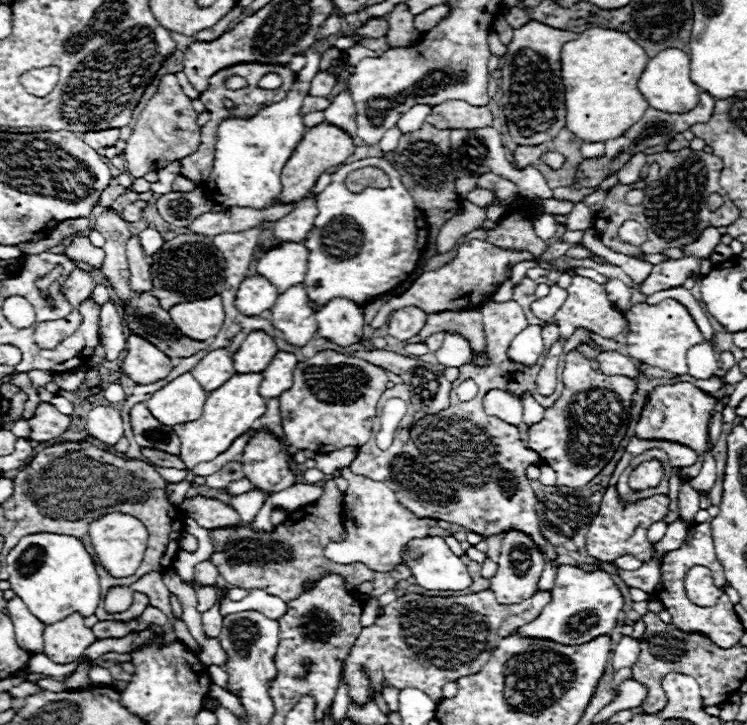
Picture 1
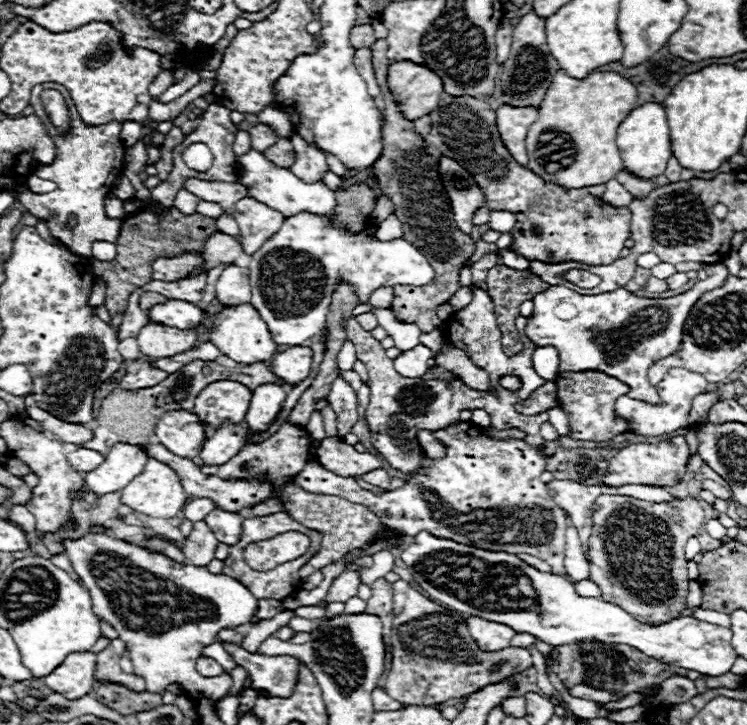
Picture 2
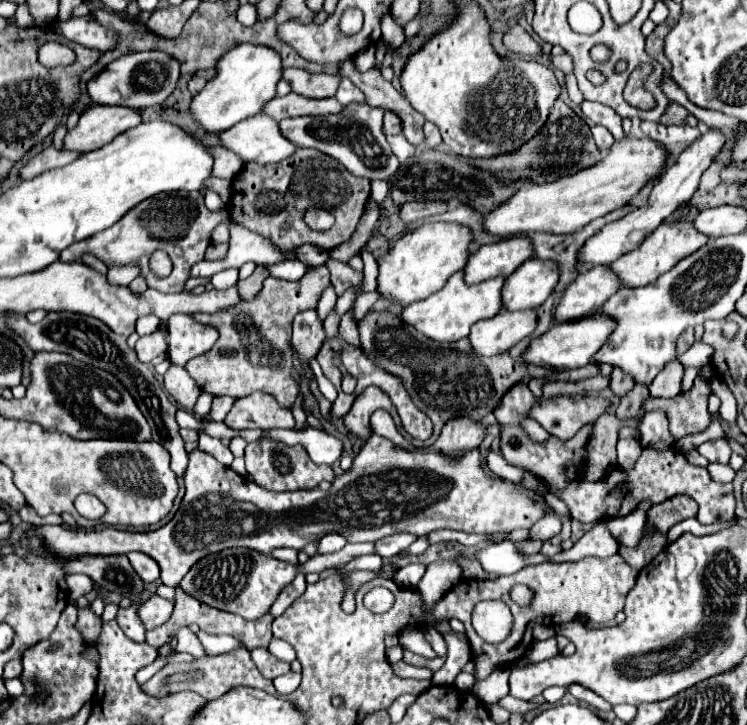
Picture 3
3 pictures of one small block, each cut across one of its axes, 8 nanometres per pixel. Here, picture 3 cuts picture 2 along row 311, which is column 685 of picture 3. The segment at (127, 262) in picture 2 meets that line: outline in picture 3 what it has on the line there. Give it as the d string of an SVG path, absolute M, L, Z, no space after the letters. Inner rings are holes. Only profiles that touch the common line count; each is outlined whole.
M672 102L672 104L666 108L666 112L664 112L664 116L660 118L660 122L662 122L664 126L682 126L682 124L686 124L686 118L688 118L688 110L686 110L684 106Z

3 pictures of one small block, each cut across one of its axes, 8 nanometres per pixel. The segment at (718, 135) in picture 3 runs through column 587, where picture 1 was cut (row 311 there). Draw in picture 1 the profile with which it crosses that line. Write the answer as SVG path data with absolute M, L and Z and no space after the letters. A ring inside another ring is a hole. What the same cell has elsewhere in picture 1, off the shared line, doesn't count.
M264 276L246 278L236 294L236 308L242 314L262 314L270 310L278 300L278 290Z

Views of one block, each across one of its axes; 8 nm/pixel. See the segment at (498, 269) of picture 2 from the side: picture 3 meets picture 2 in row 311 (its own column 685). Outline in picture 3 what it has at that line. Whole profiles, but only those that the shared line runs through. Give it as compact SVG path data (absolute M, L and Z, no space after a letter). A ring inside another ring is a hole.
M674 496L672 500L652 506L640 544L634 548L620 546L618 554L640 572L644 564L652 562L652 558L668 546L668 530L686 518L696 518L696 512L698 506L690 496Z

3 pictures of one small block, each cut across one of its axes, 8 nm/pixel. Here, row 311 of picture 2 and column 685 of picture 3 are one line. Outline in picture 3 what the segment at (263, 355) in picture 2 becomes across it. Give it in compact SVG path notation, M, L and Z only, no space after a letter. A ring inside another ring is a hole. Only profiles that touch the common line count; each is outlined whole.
M674 222L674 224L660 224L636 250L630 250L628 254L620 256L616 262L612 262L612 272L618 276L618 280L624 286L646 286L654 282L662 272L668 272L674 264L678 264L684 256L690 256L696 252L700 246L704 246L708 238L700 232L690 222Z

